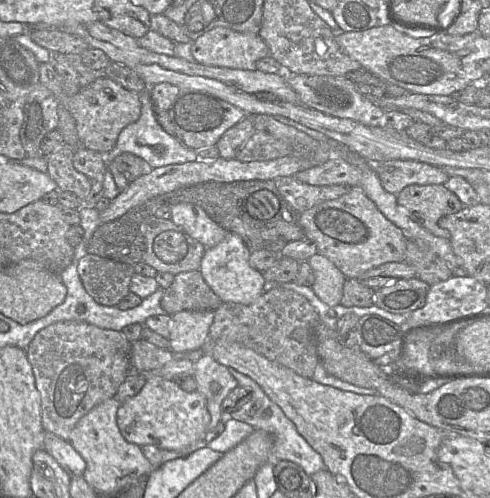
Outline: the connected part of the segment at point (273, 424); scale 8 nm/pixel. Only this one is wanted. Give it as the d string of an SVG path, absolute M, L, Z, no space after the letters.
M228 367L231 375L237 380L238 386L246 389L252 395L251 399L241 408L232 413L222 414L222 422L226 424L234 419L251 425L256 430L262 430L273 438L272 459L274 461L288 460L299 465L308 476L325 469L322 456L311 447L311 445L298 432L295 424L285 415L283 410L274 403L263 391L263 389L250 377Z

